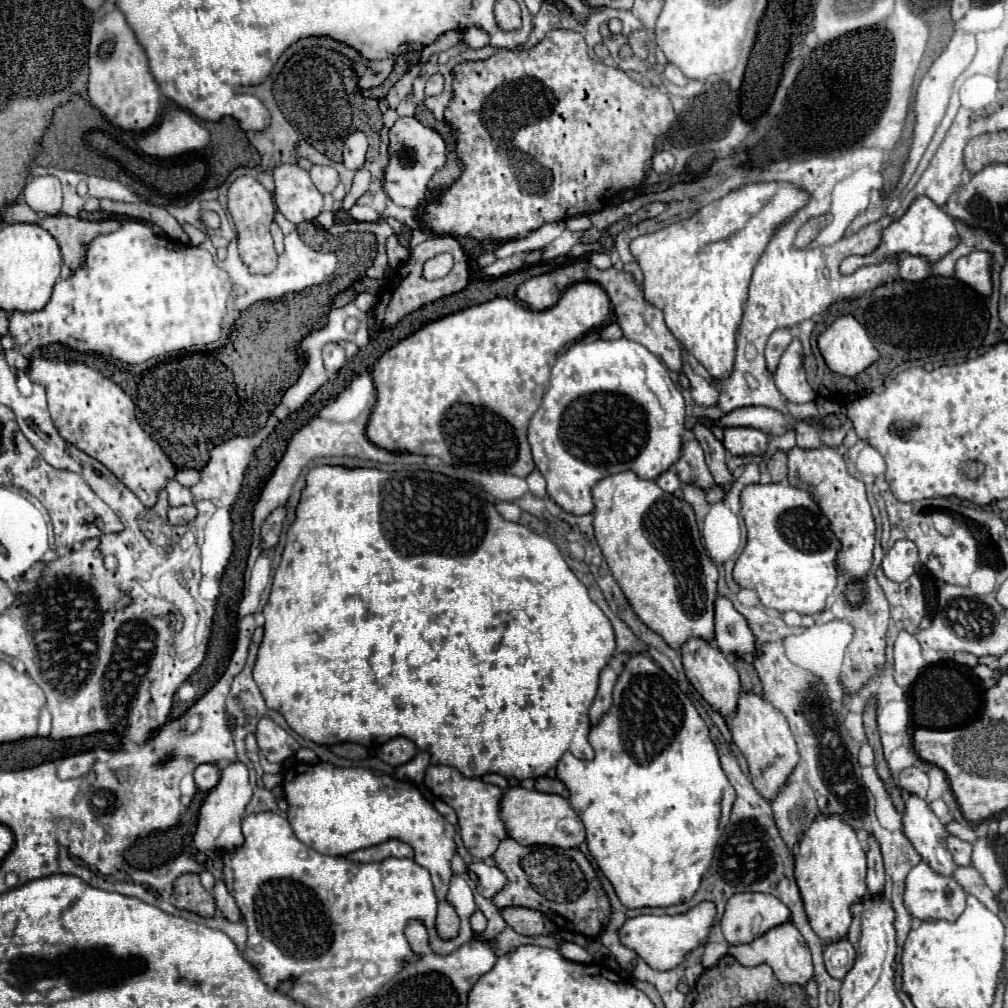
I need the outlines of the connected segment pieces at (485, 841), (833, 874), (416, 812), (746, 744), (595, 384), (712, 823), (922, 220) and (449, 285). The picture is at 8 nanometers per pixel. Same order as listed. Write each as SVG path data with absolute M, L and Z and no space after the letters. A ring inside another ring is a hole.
M429 765L425 773L425 785L433 791L435 797L443 799L455 809L459 819L459 835L463 839L465 849L477 859L491 857L497 851L499 843L507 837L507 829L499 817L503 791L497 785L483 783L481 779L467 779L459 775L459 771L455 771L453 767L445 765Z
M819 815L799 843L799 853L795 857L795 881L801 891L809 925L823 941L845 939L851 925L851 905L867 897L865 871L867 859L857 833L843 823L839 815Z
M297 763L293 769L287 771L283 789L285 789L285 799L289 803L289 811L287 811L289 823L297 839L307 843L311 849L323 855L349 855L357 849L379 845L387 839L403 839L405 843L411 843L411 847L415 849L415 861L421 867L427 867L427 871L431 871L431 879L435 879L435 891L439 891L439 895L447 893L451 879L449 863L455 853L455 841L453 841L455 827L447 823L411 783L401 785L389 775L373 775L373 771L359 767L343 769L343 767L333 767L329 763L317 763L317 765Z
M743 693L739 697L739 709L737 709L735 717L731 717L727 721L727 725L731 729L735 745L739 747L739 751L743 753L743 757L749 765L753 787L771 803L779 795L781 787L787 783L789 775L793 773L793 769L799 761L797 745L791 735L791 729L787 727L787 721L763 697L759 697L755 693Z
M595 339L591 343L577 341L559 355L551 369L549 391L529 423L529 445L533 451L533 461L547 481L547 495L567 513L587 515L593 511L591 489L597 481L607 477L607 471L609 475L633 471L641 479L657 479L681 457L683 433L683 395L669 379L663 363L631 339Z
M633 655L629 659L629 663L625 665L623 673L617 679L617 685L613 689L613 707L609 709L609 713L605 713L599 721L597 727L591 729L589 733L589 743L595 749L595 759L593 761L581 761L577 757L573 757L571 753L565 753L557 765L557 777L567 785L569 789L569 803L573 807L573 811L581 817L585 829L587 829L587 845L591 855L595 857L597 865L601 867L601 871L605 873L605 877L611 881L611 885L615 887L615 893L619 897L619 901L627 907L627 909L641 909L641 907L669 907L669 905L677 905L683 901L691 901L691 897L695 895L695 891L701 885L701 877L707 871L707 867L711 865L713 859L713 851L715 845L719 841L721 831L719 824L729 822L732 805L735 801L736 794L733 786L727 781L723 769L719 767L719 755L717 755L717 747L709 737L707 725L703 723L703 719L699 717L699 713L695 711L693 703L685 697L685 693L677 691L677 683L665 675L665 671L653 663L649 657L645 655Z
M919 197L913 201L913 205L907 209L907 213L891 223L885 233L883 233L883 241L881 241L881 247L871 253L871 255L865 255L865 257L847 257L843 263L841 263L841 273L849 275L853 273L855 269L863 267L863 265L871 265L871 263L877 263L879 259L883 259L885 255L891 255L891 253L911 253L911 255L927 255L927 259L935 259L935 263L947 255L951 249L955 249L959 245L959 233L957 233L957 227L953 223L953 219L947 215L945 209L941 207L935 207L935 203L931 203L931 199L927 197Z
M435 235L423 243L419 243L409 261L397 269L397 275L395 275L395 283L393 283L393 289L391 289L391 295L381 295L379 297L379 303L375 307L375 325L377 327L393 327L397 325L405 315L417 311L419 307L427 305L427 303L433 303L441 297L447 297L451 293L457 293L461 289L467 287L467 279L469 279L469 273L467 273L467 255L463 251L463 247L459 245L459 241L451 235ZM439 253L453 253L453 259L455 259L455 265L451 269L449 275L445 275L443 279L437 279L437 281L425 281L423 275L421 275L421 269L423 269L423 263L429 259L429 257L435 257Z

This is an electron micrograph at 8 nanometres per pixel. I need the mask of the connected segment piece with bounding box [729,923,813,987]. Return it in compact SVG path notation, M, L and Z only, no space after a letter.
M783 923L783 927L773 927L767 931L767 935L761 935L755 939L755 943L747 943L743 947L729 947L729 955L733 955L741 965L755 967L755 965L769 965L777 979L787 985L801 985L805 987L813 979L813 963L811 963L811 951L803 939L803 935L797 931L793 923Z

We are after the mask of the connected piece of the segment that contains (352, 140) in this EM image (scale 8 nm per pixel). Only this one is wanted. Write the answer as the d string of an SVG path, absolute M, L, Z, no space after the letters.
M357 131L357 133L349 135L349 139L345 141L345 147L343 147L343 165L353 171L361 169L365 163L365 153L367 153L365 133Z

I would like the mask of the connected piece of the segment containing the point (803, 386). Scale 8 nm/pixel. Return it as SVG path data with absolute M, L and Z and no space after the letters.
M793 339L779 359L775 371L775 385L783 397L791 403L809 403L815 399L815 391L807 383L807 373L803 369L803 347L799 339Z

